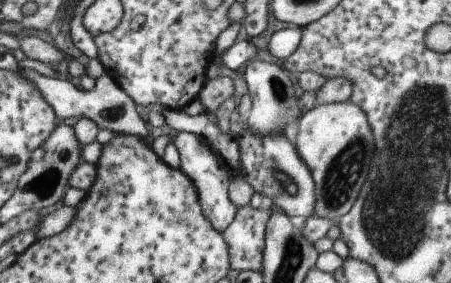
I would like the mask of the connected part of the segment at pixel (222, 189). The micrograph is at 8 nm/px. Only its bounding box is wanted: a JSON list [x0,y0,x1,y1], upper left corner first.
[174,132,238,233]

